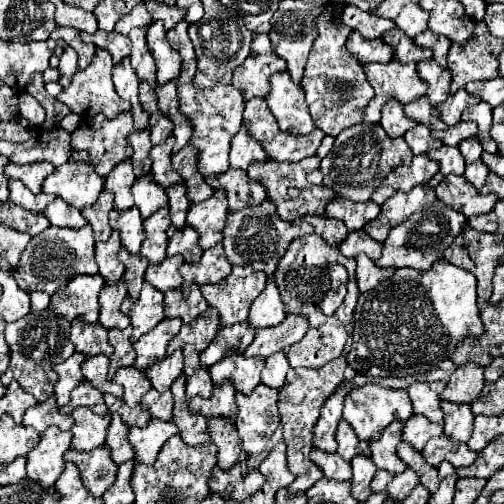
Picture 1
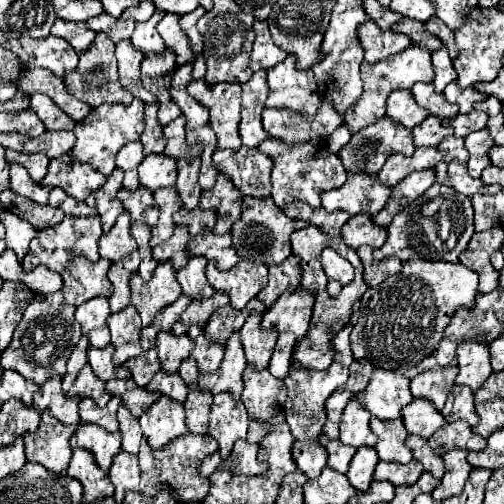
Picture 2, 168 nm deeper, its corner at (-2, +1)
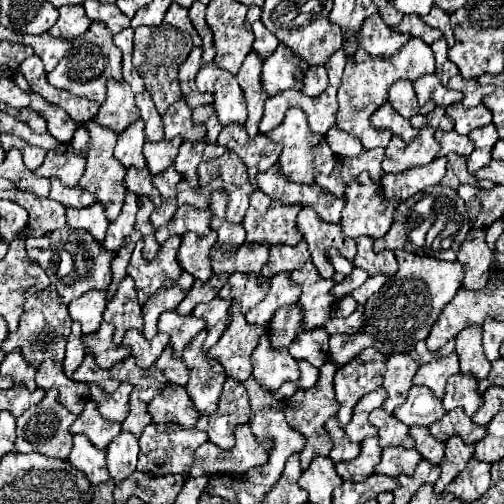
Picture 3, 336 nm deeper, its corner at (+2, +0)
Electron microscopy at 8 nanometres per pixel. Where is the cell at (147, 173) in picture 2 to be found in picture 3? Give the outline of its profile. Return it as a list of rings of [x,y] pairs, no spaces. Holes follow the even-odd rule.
[[[176,136],[172,140],[158,140],[158,142],[146,142],[144,144],[144,156],[148,162],[148,168],[152,174],[160,174],[176,160],[178,146],[182,144],[182,138]]]

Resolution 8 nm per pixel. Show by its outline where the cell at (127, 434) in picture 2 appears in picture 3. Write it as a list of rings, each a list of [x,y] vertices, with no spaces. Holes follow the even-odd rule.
[[[134,390],[132,392],[132,400],[130,400],[130,414],[122,422],[122,430],[128,430],[128,432],[132,432],[138,438],[150,422],[152,422],[152,416],[148,414],[148,404],[142,402],[138,398],[138,390]]]

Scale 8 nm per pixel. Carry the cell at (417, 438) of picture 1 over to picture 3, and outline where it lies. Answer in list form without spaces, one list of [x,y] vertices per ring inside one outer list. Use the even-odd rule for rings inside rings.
[[[412,386],[406,402],[400,404],[394,416],[406,426],[430,426],[446,414],[442,400],[436,398],[426,386]]]

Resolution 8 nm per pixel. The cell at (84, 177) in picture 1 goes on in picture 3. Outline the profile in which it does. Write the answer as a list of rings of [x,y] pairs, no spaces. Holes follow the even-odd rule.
[[[58,144],[46,154],[46,160],[40,168],[36,168],[36,174],[44,178],[56,176],[62,180],[62,184],[76,186],[84,174],[84,164],[84,156],[80,156],[72,144]]]

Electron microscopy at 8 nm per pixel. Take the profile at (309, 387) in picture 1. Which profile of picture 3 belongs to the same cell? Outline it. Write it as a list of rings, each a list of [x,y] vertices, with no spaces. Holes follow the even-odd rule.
[[[324,364],[320,368],[320,380],[314,388],[308,388],[308,390],[296,390],[296,394],[284,402],[284,414],[286,414],[286,420],[292,428],[296,428],[298,432],[302,432],[306,436],[306,446],[302,448],[300,452],[300,458],[302,458],[302,468],[308,468],[312,456],[328,456],[328,452],[332,450],[332,440],[328,436],[328,432],[324,430],[324,424],[330,416],[334,416],[338,410],[338,404],[336,404],[336,394],[334,394],[334,386],[332,386],[332,378],[336,374],[336,366],[334,364]]]

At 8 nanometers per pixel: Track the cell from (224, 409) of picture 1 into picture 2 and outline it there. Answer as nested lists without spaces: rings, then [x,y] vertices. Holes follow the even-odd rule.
[[[238,331],[232,333],[226,345],[226,355],[224,363],[220,365],[220,371],[216,375],[200,375],[198,385],[200,389],[210,391],[212,395],[218,393],[230,393],[234,399],[240,399],[242,391],[242,371],[246,369],[246,359],[244,351],[240,347],[240,335]]]

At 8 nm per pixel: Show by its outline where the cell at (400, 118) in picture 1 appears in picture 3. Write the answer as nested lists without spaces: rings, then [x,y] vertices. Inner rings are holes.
[[[400,80],[400,82],[392,84],[392,88],[390,88],[390,104],[404,118],[410,118],[414,114],[428,114],[428,112],[432,112],[436,108],[436,104],[432,100],[428,100],[424,106],[418,106],[414,86],[408,80]]]

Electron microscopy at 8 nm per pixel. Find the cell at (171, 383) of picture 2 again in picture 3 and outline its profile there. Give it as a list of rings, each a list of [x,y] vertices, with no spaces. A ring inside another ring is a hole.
[[[170,346],[164,348],[164,352],[160,354],[160,358],[156,360],[156,366],[164,372],[164,376],[178,386],[186,386],[188,382],[188,368],[184,364],[182,358],[174,356],[174,350]]]

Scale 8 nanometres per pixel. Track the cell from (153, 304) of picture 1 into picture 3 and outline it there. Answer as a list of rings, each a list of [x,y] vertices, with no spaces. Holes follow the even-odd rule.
[[[170,236],[162,244],[156,258],[148,262],[142,256],[144,242],[138,240],[138,244],[134,248],[134,254],[130,258],[128,274],[136,280],[140,304],[144,304],[148,300],[148,296],[152,296],[154,292],[158,292],[158,288],[162,288],[166,280],[178,280],[180,278],[182,268],[180,268],[178,260],[176,260],[180,242],[182,242],[182,236]]]

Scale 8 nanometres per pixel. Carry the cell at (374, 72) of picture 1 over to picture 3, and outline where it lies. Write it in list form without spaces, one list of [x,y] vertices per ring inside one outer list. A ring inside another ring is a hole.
[[[410,38],[394,56],[370,56],[368,52],[358,50],[352,58],[348,58],[342,86],[338,90],[340,108],[338,108],[336,126],[340,126],[344,132],[354,134],[366,150],[378,148],[378,146],[386,148],[392,138],[392,132],[382,130],[382,128],[374,128],[370,124],[372,112],[376,112],[376,108],[380,108],[386,102],[388,88],[396,80],[414,82],[416,78],[420,78],[424,74],[434,74],[434,52],[422,38]]]

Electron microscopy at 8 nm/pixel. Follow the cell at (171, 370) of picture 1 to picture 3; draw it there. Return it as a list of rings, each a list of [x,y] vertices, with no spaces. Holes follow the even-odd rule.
[[[174,310],[164,312],[158,320],[158,332],[168,332],[170,334],[170,346],[174,348],[176,356],[180,356],[184,352],[184,348],[188,348],[192,338],[204,328],[206,328],[204,318],[196,318],[192,314],[180,316]]]

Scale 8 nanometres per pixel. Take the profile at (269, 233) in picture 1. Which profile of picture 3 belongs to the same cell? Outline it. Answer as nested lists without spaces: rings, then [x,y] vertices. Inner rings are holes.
[[[254,192],[250,196],[250,206],[242,220],[246,228],[246,242],[254,244],[298,244],[302,240],[296,228],[296,216],[300,204],[282,204],[266,196],[264,192]]]

